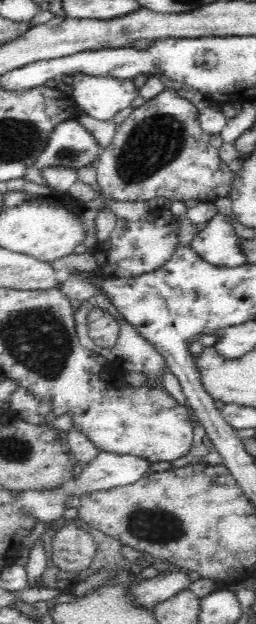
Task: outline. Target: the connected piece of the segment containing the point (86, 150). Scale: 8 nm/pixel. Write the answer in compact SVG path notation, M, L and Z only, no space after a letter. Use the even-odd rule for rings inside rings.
M77 119L62 121L50 133L50 141L48 141L46 149L36 158L34 167L41 170L46 166L66 166L76 168L76 171L79 171L81 168L90 165L94 159L99 157L100 153L100 146L94 140L94 136L86 131L86 128L81 123L78 123Z

